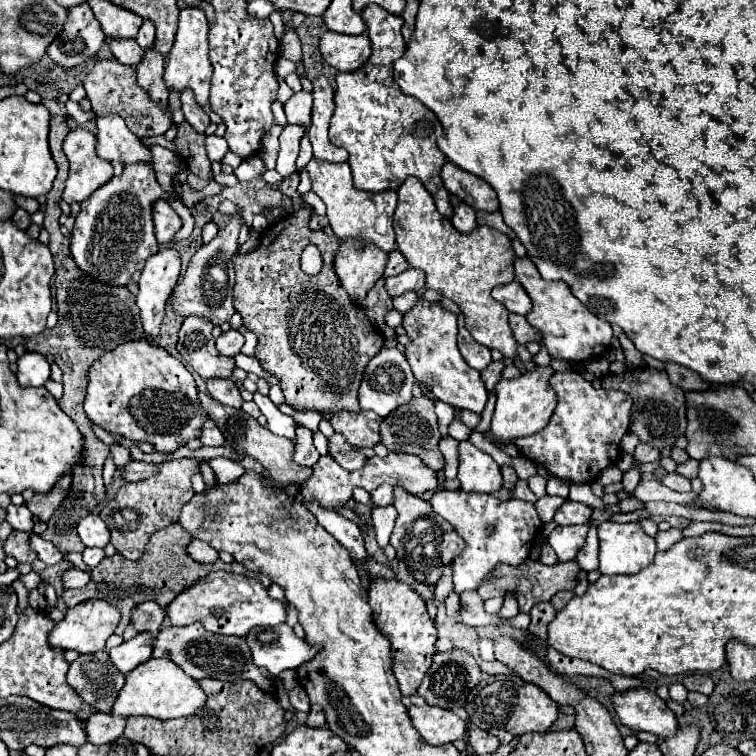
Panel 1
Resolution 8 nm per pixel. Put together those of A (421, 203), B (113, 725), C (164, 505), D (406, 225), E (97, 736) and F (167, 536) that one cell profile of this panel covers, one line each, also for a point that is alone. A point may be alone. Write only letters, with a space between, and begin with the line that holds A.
A D
B E
C
F

